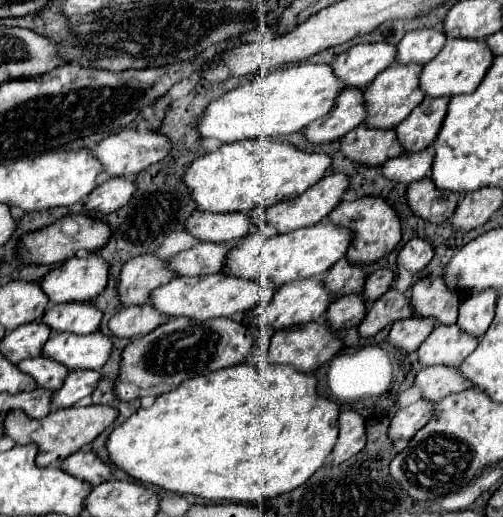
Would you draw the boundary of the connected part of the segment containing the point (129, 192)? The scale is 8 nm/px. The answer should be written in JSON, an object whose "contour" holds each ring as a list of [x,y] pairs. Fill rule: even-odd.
{"contour":[[[123,176],[109,178],[107,182],[103,182],[101,186],[97,186],[91,192],[91,198],[85,200],[85,206],[89,210],[109,214],[109,212],[125,206],[131,200],[131,196],[135,194],[135,186],[137,184],[133,180],[127,180]]]}

